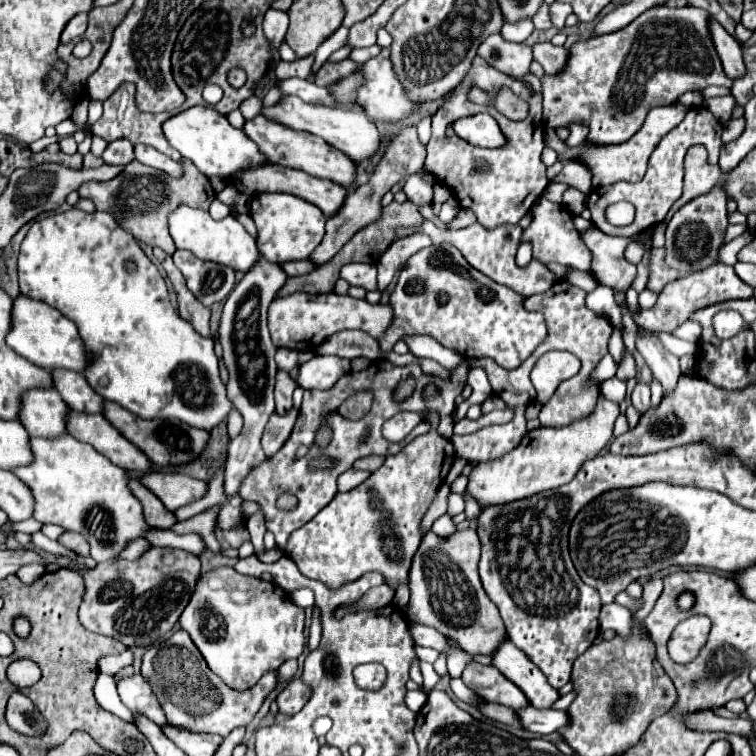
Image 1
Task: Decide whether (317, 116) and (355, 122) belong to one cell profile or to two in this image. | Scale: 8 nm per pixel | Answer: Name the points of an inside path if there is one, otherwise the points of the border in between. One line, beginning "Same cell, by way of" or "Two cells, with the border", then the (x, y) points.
Same cell, by way of (336, 119)

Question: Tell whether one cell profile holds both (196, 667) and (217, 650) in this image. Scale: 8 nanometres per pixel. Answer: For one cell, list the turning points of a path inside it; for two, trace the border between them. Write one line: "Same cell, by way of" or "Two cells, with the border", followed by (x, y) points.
Two cells, with the border (182, 628), (185, 628), (191, 636), (193, 643), (195, 643), (201, 655), (205, 658), (209, 669), (221, 677), (233, 689)

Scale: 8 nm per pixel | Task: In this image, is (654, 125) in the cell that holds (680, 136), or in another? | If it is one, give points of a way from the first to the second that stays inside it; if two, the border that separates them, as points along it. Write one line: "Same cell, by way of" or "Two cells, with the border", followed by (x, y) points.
Two cells, with the border (641, 179), (646, 173), (646, 168), (648, 168), (651, 153), (655, 150), (661, 137), (670, 133), (671, 129), (674, 129), (683, 121), (688, 109)

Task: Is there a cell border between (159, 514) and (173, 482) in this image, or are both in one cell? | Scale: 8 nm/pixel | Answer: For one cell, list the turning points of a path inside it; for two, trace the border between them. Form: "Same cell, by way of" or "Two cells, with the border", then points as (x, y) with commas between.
Two cells, with the border (140, 476), (143, 485), (151, 489), (161, 499), (163, 505), (173, 512)

